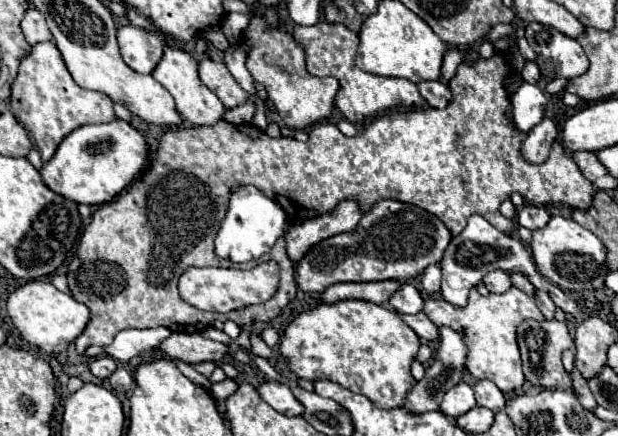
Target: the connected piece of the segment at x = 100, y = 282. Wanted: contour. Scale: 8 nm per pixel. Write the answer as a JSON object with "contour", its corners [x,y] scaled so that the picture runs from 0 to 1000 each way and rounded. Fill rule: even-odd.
{"contour":[[[807,122],[798,126],[794,135],[775,135],[775,140],[769,140],[769,144],[746,144],[746,149],[739,154],[733,181],[730,181],[733,232],[727,236],[727,245],[720,245],[720,250],[678,250],[678,255],[675,255],[675,250],[672,250],[672,255],[633,255],[633,264],[620,264],[617,273],[607,273],[607,278],[594,282],[594,287],[587,291],[587,300],[584,300],[581,310],[574,310],[574,314],[561,314],[561,310],[555,310],[539,282],[529,282],[529,278],[506,287],[503,300],[500,300],[500,323],[494,323],[494,328],[487,328],[487,323],[481,323],[481,319],[471,319],[471,314],[448,314],[448,319],[442,319],[442,314],[435,314],[429,300],[422,300],[419,291],[413,291],[413,287],[406,287],[406,282],[400,282],[400,287],[377,287],[377,282],[367,282],[367,278],[361,278],[361,273],[351,278],[351,282],[341,287],[341,291],[303,291],[303,296],[270,300],[270,305],[257,319],[257,342],[254,342],[254,356],[251,356],[251,365],[244,369],[241,388],[238,388],[238,392],[215,420],[215,443],[212,443],[209,433],[206,433],[206,438],[196,438],[196,443],[189,447],[186,461],[180,461],[176,470],[163,470],[163,475],[150,489],[147,511],[144,511],[144,516],[138,521],[138,530],[134,530],[134,544],[131,544],[131,557],[128,557],[128,571],[125,571],[125,585],[121,585],[121,594],[112,603],[108,640],[112,640],[115,677],[118,677],[125,690],[138,695],[138,700],[147,709],[147,736],[144,736],[141,755],[134,759],[134,768],[128,768],[128,773],[121,778],[121,800],[125,800],[125,810],[134,810],[144,791],[180,791],[183,778],[186,778],[186,768],[189,768],[193,759],[199,759],[199,755],[270,750],[270,755],[277,755],[277,759],[296,759],[296,764],[312,764],[312,759],[316,759],[316,764],[325,764],[325,759],[328,759],[335,745],[341,745],[348,732],[354,732],[354,736],[361,736],[361,741],[364,741],[364,736],[380,736],[387,750],[406,745],[406,741],[413,741],[413,736],[439,736],[439,732],[445,732],[445,727],[451,722],[451,713],[455,713],[468,690],[477,686],[477,667],[481,667],[481,663],[477,663],[477,640],[474,640],[477,626],[471,626],[471,599],[464,594],[464,580],[461,580],[461,548],[458,548],[458,544],[451,544],[448,557],[445,557],[445,567],[439,567],[439,576],[429,580],[426,589],[419,589],[416,599],[405,599],[393,606],[374,603],[374,599],[358,594],[358,589],[348,585],[348,567],[345,567],[348,534],[354,530],[354,521],[358,521],[358,511],[361,511],[361,502],[364,502],[364,493],[367,493],[367,456],[371,456],[374,438],[377,438],[380,429],[387,429],[387,424],[413,424],[413,429],[419,429],[419,438],[426,438],[426,447],[432,447],[435,456],[445,456],[445,461],[458,475],[458,484],[461,484],[464,498],[468,498],[468,511],[474,511],[474,516],[477,516],[477,511],[487,511],[490,502],[497,502],[497,498],[503,498],[503,493],[513,498],[513,493],[523,493],[523,489],[532,489],[532,484],[542,479],[542,470],[545,470],[549,461],[558,461],[558,456],[571,456],[571,461],[578,461],[578,470],[581,470],[584,484],[597,484],[597,479],[600,479],[610,461],[617,461],[617,456],[639,456],[639,461],[649,461],[649,466],[675,470],[675,475],[681,475],[681,479],[701,489],[704,498],[710,498],[710,502],[723,516],[723,525],[730,530],[730,539],[743,539],[743,534],[752,525],[756,502],[759,502],[765,489],[775,489],[775,493],[785,498],[798,521],[804,521],[804,525],[814,530],[814,534],[827,539],[832,525],[832,509],[828,502],[816,498],[809,489],[807,477],[817,456],[824,456],[824,447],[827,447],[830,438],[837,438],[840,447],[846,447],[846,456],[856,461],[856,466],[911,466],[911,470],[921,470],[921,475],[930,475],[930,479],[950,479],[950,475],[956,470],[956,456],[960,456],[960,443],[963,443],[960,420],[950,415],[950,411],[943,406],[943,397],[940,397],[937,383],[927,374],[927,365],[911,346],[911,333],[908,333],[906,321],[898,321],[895,337],[892,337],[892,351],[888,351],[888,365],[885,365],[879,378],[859,378],[859,374],[846,369],[846,360],[843,360],[843,351],[840,351],[840,337],[843,337],[843,323],[850,319],[850,305],[837,305],[837,300],[830,296],[827,278],[824,278],[824,264],[820,264],[824,241],[827,241],[827,236],[824,236],[824,213],[820,213],[817,200],[814,200],[814,181],[827,167],[827,158],[824,158],[820,144],[824,144],[824,135],[820,135],[817,126],[807,126]],[[743,310],[749,310],[749,323],[739,319]],[[426,599],[448,599],[451,612],[455,612],[455,663],[451,663],[435,690],[429,690],[429,695],[403,700],[403,704],[396,704],[396,709],[390,709],[390,713],[374,713],[374,718],[335,718],[335,713],[322,713],[322,709],[309,704],[306,695],[299,695],[299,690],[290,681],[286,644],[290,644],[290,635],[296,631],[296,622],[299,622],[303,612],[364,612],[396,619],[406,617],[419,608],[419,603],[426,603]]]}

